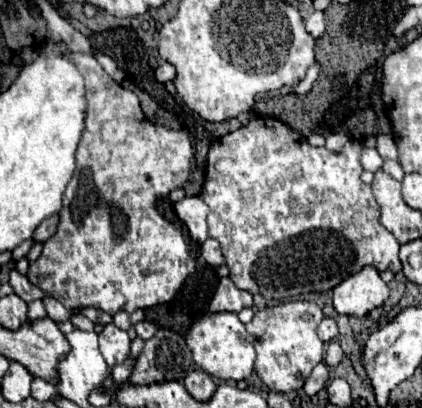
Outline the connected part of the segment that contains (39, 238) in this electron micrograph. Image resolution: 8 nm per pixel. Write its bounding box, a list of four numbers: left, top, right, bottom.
[32,214,58,242]

